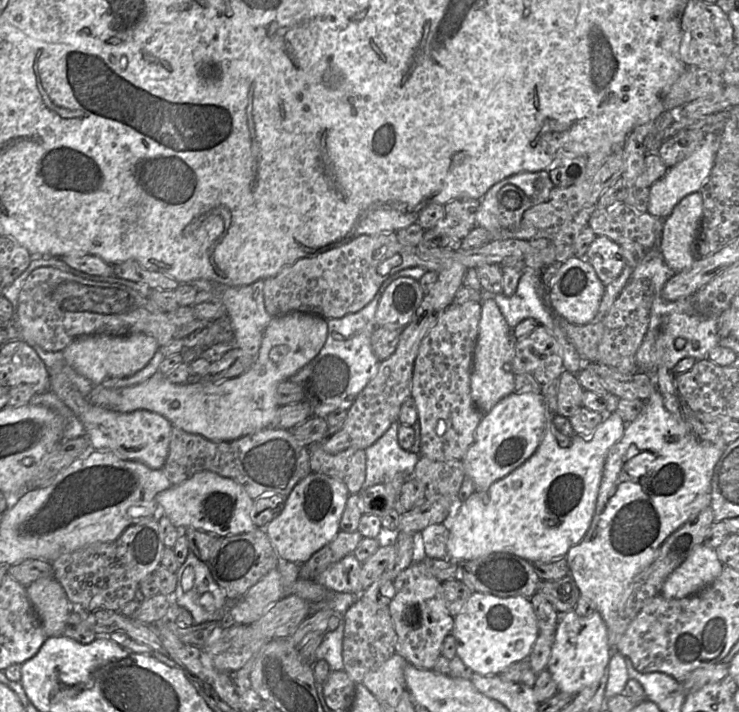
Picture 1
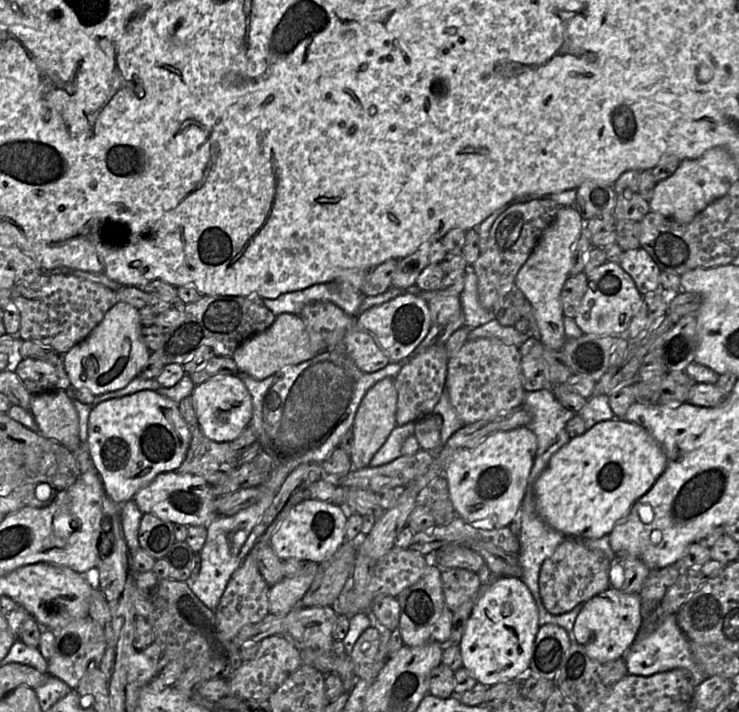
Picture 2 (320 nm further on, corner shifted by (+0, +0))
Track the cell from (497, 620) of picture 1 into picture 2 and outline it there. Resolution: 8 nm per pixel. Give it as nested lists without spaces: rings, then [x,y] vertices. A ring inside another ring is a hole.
[[[498,576],[493,583],[482,591],[467,622],[459,643],[463,659],[462,666],[478,682],[487,687],[520,679],[529,670],[532,647],[539,627],[538,607],[527,585],[518,577]],[[505,603],[512,606],[512,612],[508,616],[504,616],[502,613],[502,607]]]

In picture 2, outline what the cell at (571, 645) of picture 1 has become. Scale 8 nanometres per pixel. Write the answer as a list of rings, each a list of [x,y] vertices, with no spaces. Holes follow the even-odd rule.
[[[609,587],[583,605],[574,623],[572,638],[583,646],[589,657],[599,662],[613,661],[624,657],[642,622],[643,607],[638,593],[624,593]]]

